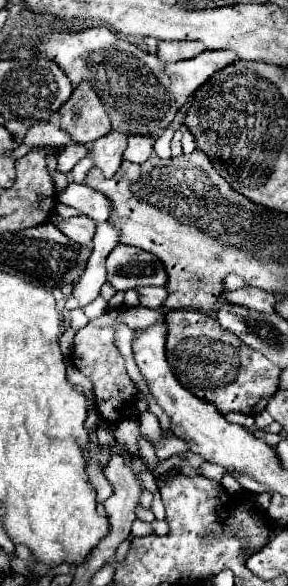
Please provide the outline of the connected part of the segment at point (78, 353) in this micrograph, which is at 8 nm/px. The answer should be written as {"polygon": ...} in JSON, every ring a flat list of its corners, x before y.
{"polygon":[[119,307,119,309,107,311,105,315,97,317,97,319,91,319,83,329,77,331,75,343,73,343,73,363,85,377,89,377,93,381,97,411,109,423,117,423,121,419,121,411,125,407,129,407,129,403,133,401,133,395,135,395,135,387,127,375,125,361,123,361,119,349,115,347,115,325,121,323,119,315,123,311,125,311,125,307]]}

